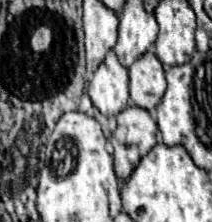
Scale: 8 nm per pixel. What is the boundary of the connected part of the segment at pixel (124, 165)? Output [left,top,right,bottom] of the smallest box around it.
[111,104,157,180]

